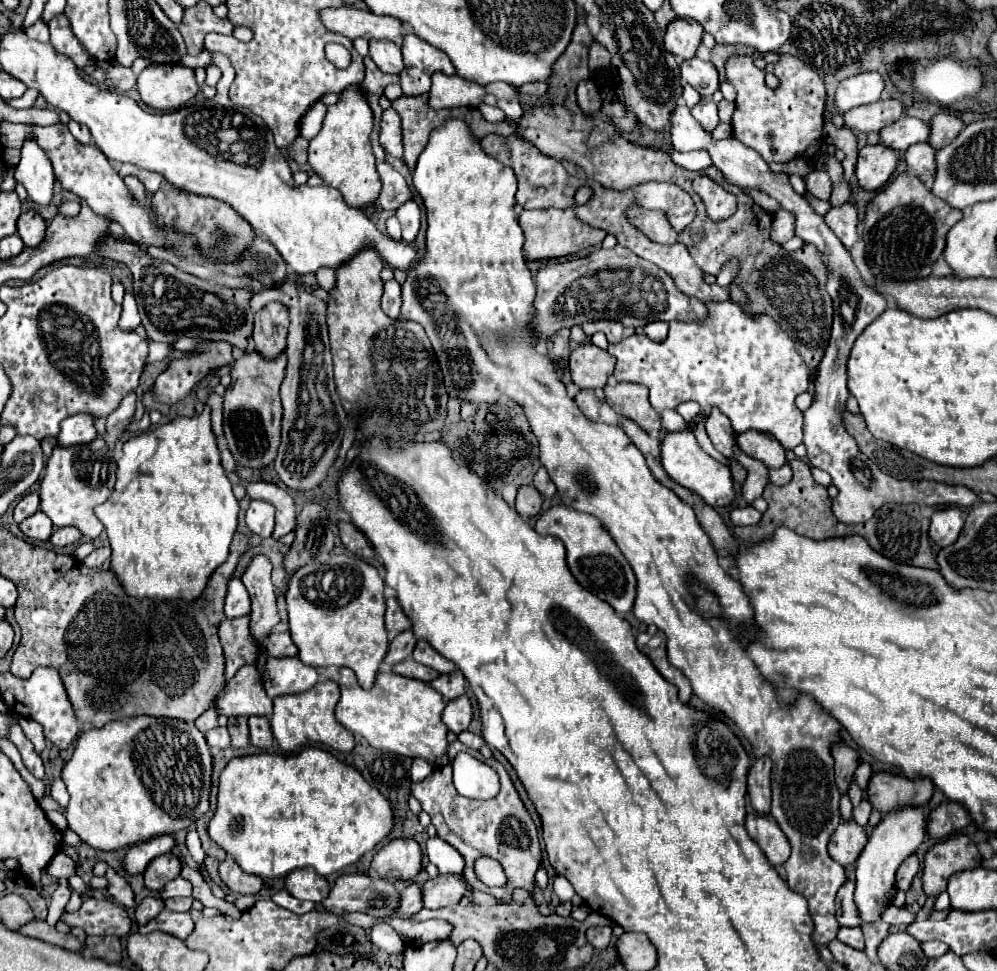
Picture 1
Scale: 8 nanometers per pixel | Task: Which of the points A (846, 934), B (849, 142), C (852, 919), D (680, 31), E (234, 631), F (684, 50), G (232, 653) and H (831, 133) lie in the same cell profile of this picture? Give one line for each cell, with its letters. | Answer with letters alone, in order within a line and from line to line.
A
B H
C
D F
E G

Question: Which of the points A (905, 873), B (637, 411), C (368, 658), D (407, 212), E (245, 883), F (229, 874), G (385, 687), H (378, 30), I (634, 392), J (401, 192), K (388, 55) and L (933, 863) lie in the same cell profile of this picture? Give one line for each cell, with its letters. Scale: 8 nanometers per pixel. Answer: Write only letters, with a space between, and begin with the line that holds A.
A
B I
C
D
E F
G
H
J
K
L

